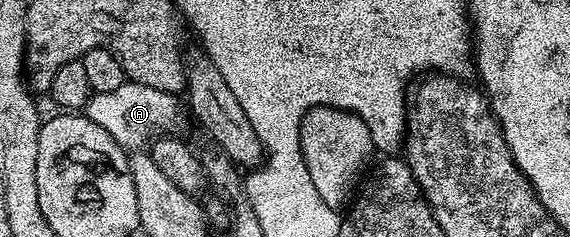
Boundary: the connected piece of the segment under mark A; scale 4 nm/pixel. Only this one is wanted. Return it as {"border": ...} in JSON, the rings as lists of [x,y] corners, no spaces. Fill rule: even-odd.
{"border":[[[127,82],[111,90],[111,94],[94,92],[85,103],[83,115],[91,122],[95,122],[95,126],[103,126],[103,130],[107,130],[107,134],[111,134],[111,138],[115,138],[115,142],[121,148],[141,150],[160,137],[176,133],[178,131],[176,128],[184,122],[185,116],[187,120],[186,109],[182,101],[180,104],[177,99],[172,92]]]}

